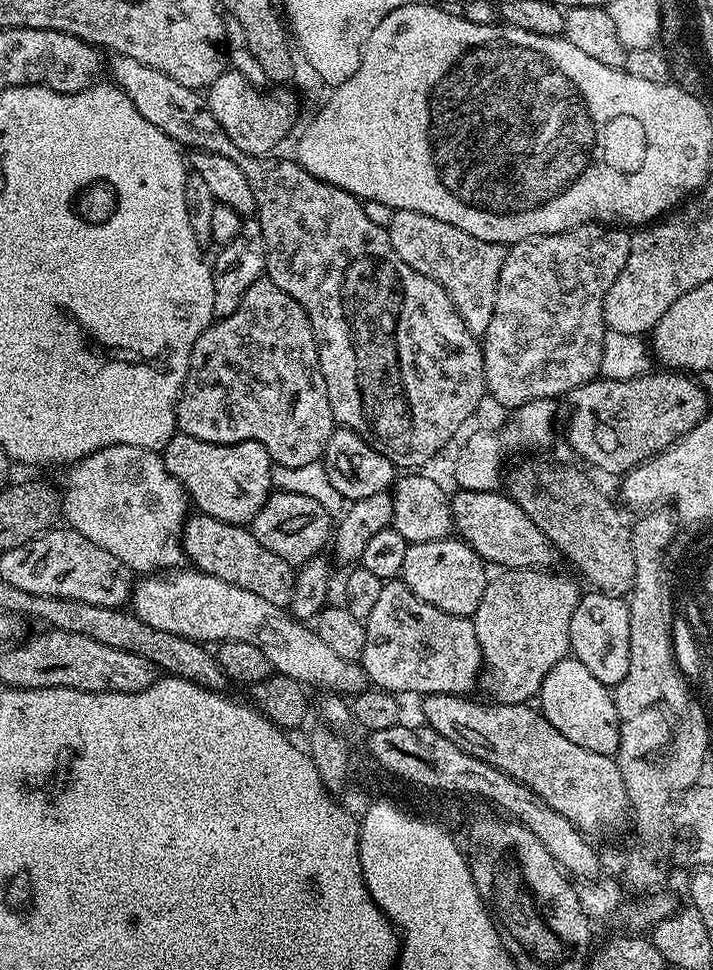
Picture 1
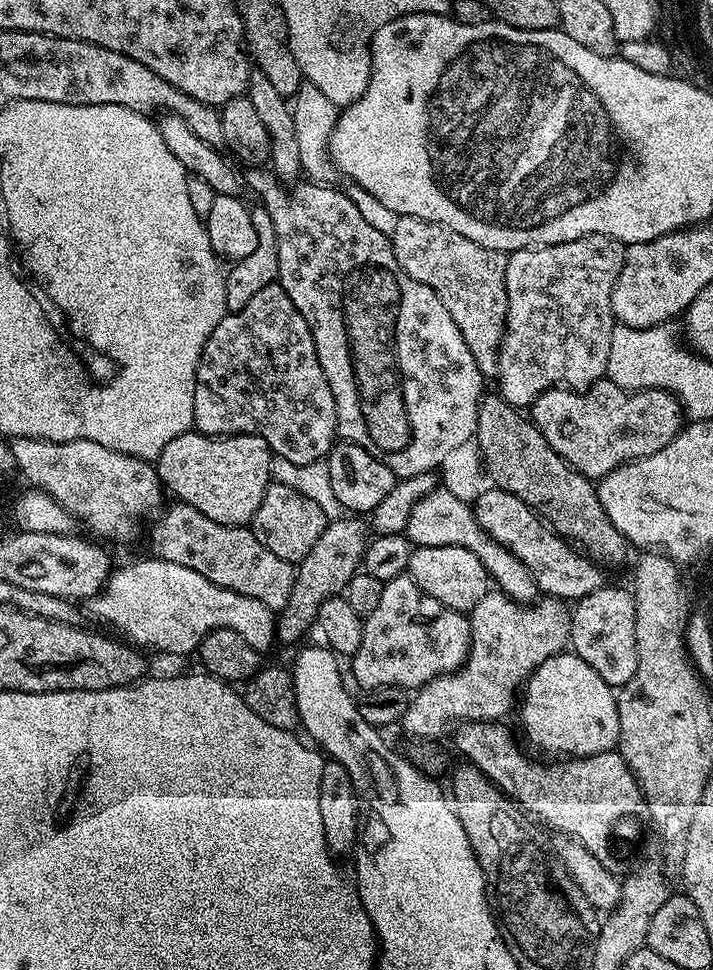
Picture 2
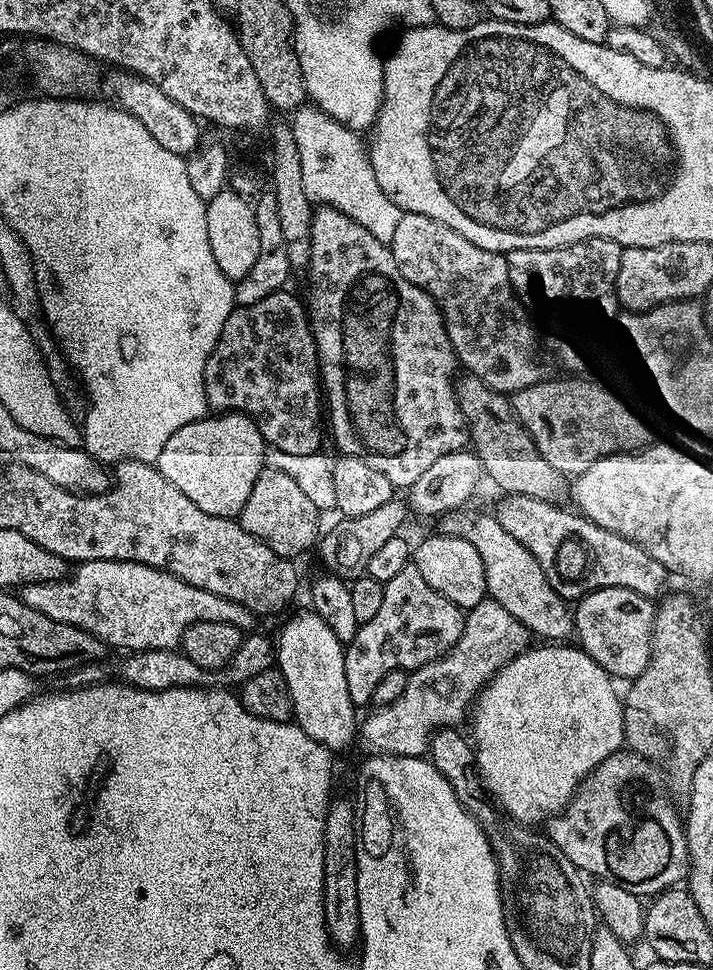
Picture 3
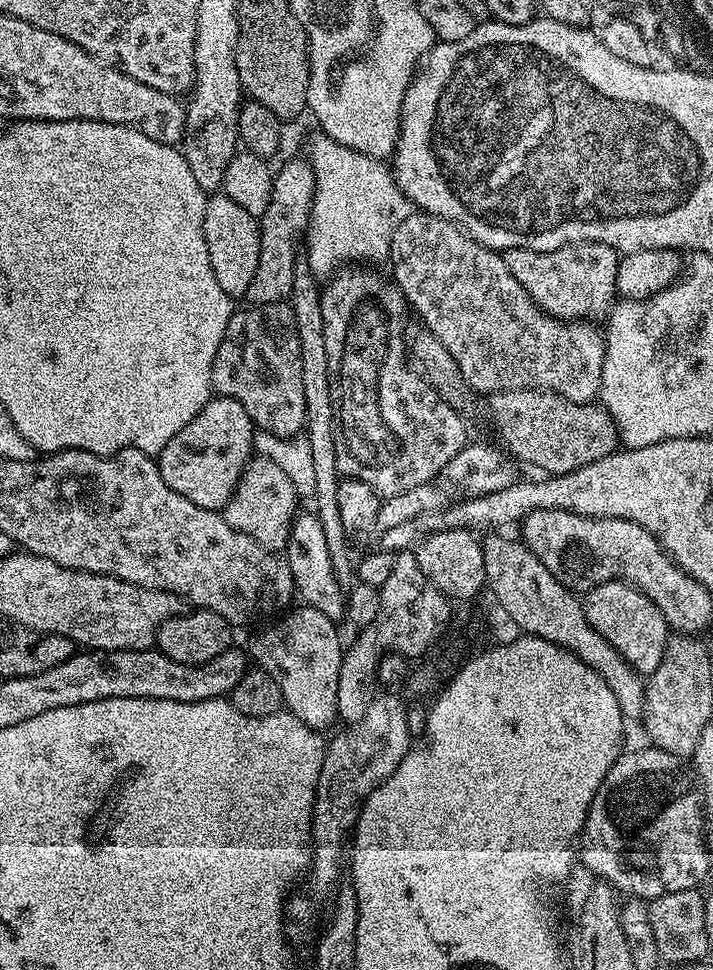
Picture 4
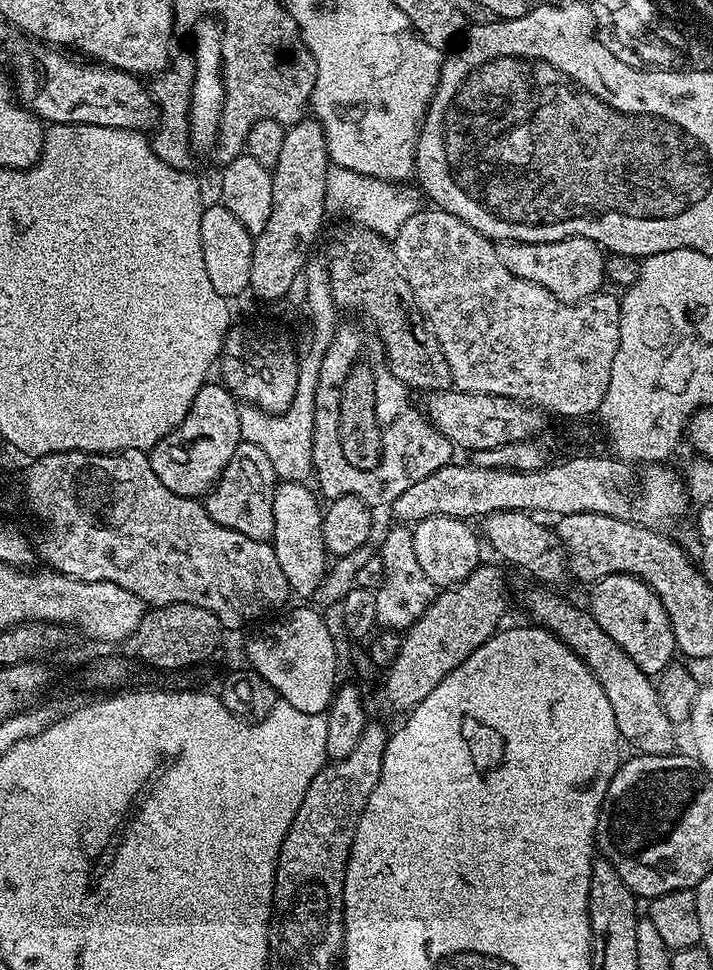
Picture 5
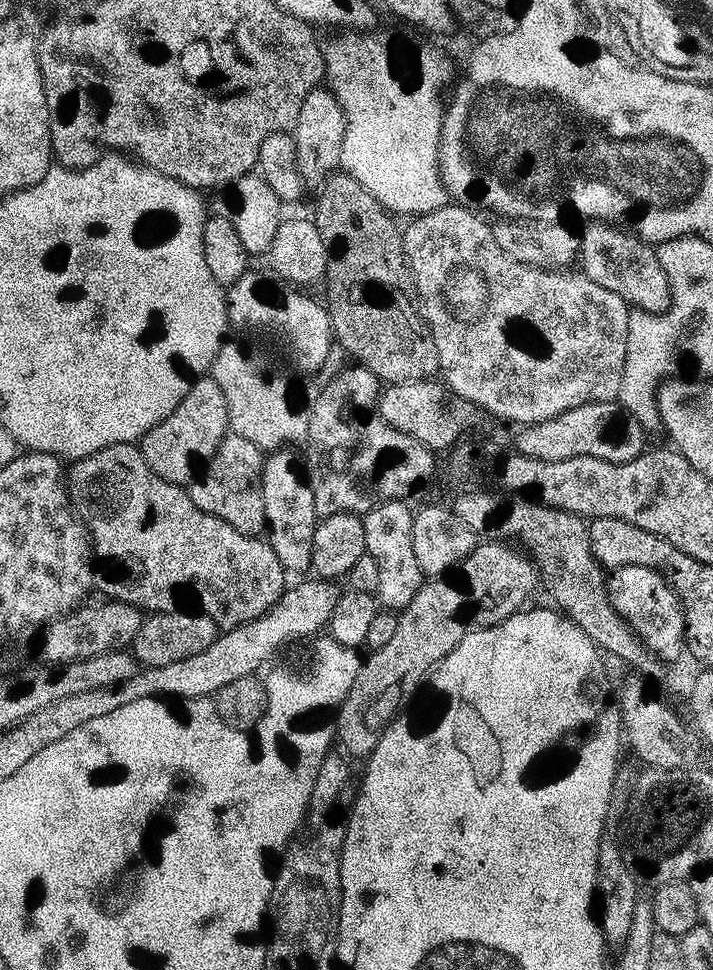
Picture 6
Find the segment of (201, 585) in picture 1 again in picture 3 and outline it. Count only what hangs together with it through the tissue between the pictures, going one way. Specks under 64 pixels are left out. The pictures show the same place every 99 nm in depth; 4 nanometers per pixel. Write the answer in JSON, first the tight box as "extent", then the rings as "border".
{"extent":[18,560,254,652],"border":[[[85,560],[73,568],[76,569],[73,572],[71,569],[62,580],[25,584],[19,589],[18,595],[26,606],[30,606],[30,610],[38,610],[38,614],[46,614],[46,618],[54,618],[54,622],[78,626],[78,630],[94,634],[106,646],[112,647],[113,644],[128,652],[172,650],[179,645],[184,631],[194,626],[194,622],[230,622],[235,628],[247,630],[254,620],[253,613],[238,602],[218,598],[218,594],[210,594],[210,590],[198,590],[198,586],[182,582],[182,578],[163,568],[151,568],[125,560]]]}

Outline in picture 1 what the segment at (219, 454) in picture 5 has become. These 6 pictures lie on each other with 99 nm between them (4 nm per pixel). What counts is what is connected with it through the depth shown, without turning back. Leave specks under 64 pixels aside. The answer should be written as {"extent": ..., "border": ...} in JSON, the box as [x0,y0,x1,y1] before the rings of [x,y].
{"extent":[163,434,272,525],"border":[[[177,434],[163,448],[164,465],[196,504],[201,513],[231,524],[247,525],[268,501],[272,486],[272,465],[268,451],[258,442],[211,444],[193,436]]]}

